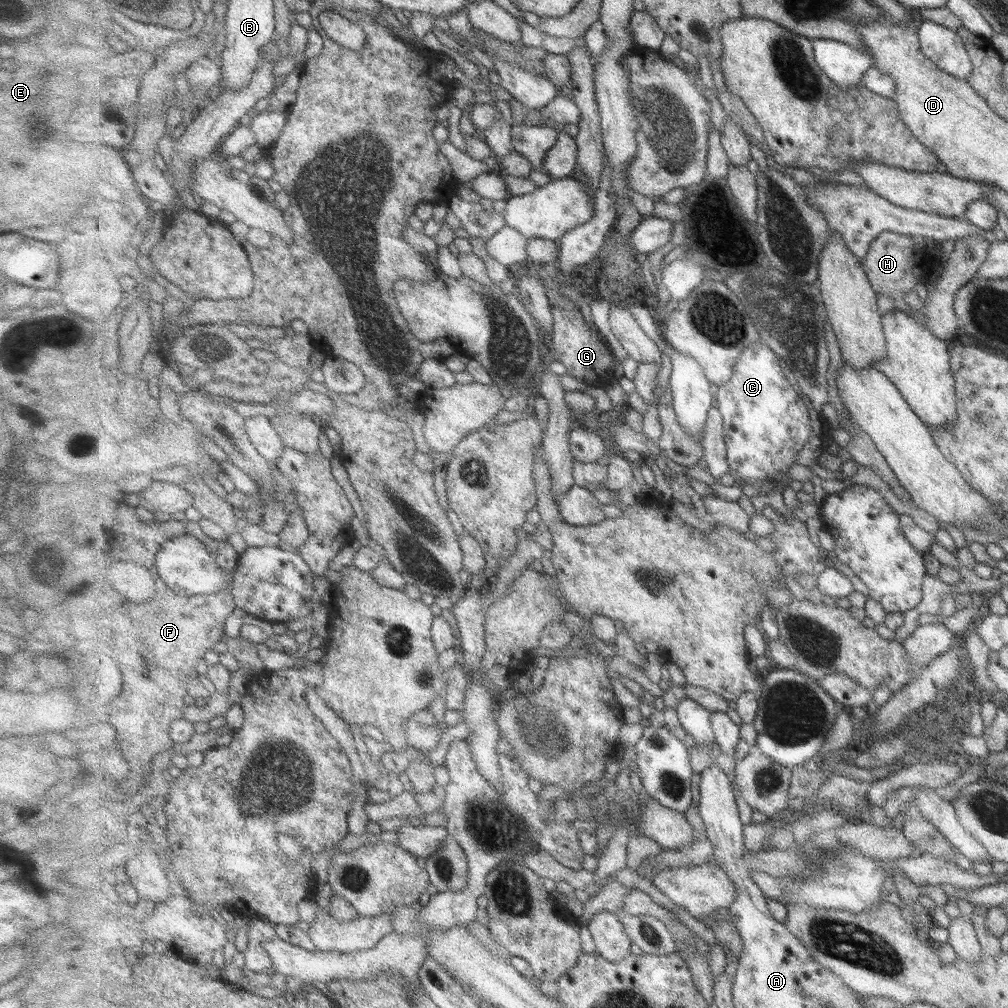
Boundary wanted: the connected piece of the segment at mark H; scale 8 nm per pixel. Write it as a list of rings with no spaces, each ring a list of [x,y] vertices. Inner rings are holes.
[[[885,231],[872,242],[862,265],[866,269],[871,285],[877,293],[892,297],[896,309],[913,315],[915,308],[911,308],[905,302],[905,296],[909,292],[915,291],[917,282],[921,281],[924,285],[929,285],[937,274],[935,266],[939,264],[940,257],[933,254],[931,248],[930,242],[918,245],[913,242],[911,237]]]

